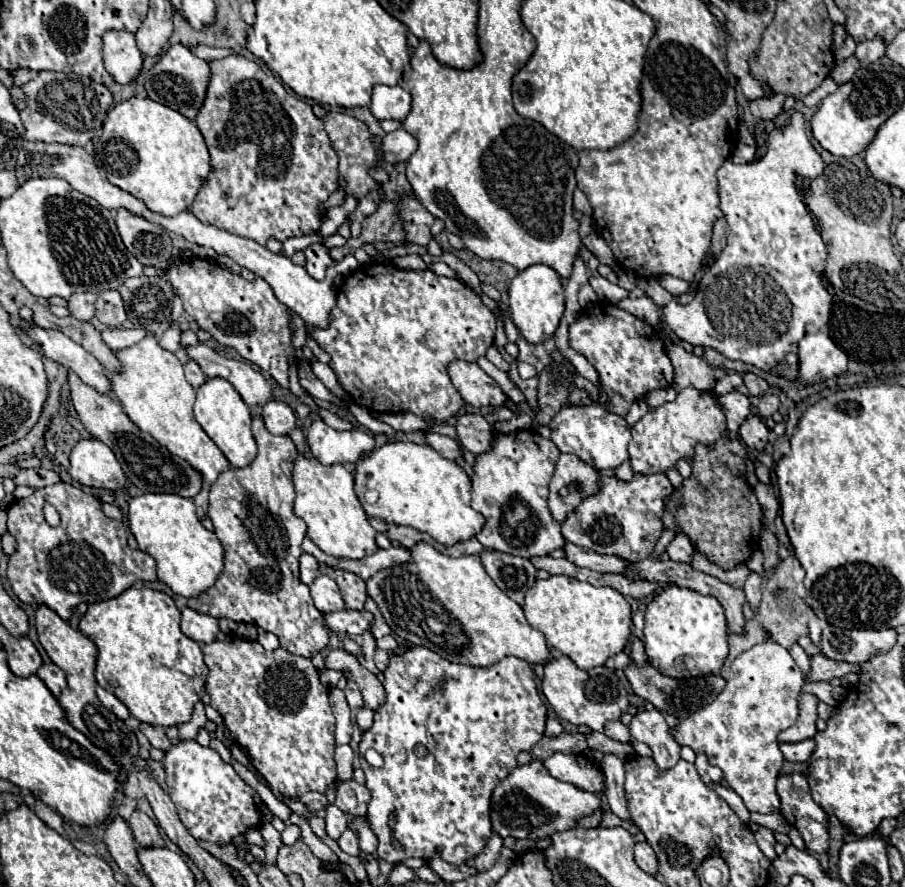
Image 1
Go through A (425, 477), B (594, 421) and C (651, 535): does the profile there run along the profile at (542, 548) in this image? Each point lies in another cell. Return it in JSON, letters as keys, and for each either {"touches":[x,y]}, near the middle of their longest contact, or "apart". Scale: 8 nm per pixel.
{"A":{"touches":[475,509]},"B":{"touches":[555,445]},"C":{"touches":[561,533]}}

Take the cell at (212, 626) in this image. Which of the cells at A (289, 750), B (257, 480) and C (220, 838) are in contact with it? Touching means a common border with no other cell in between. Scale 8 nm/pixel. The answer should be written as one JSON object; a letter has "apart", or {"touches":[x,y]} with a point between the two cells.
{"A":{"touches":[208,643]},"B":{"touches":[203,612]},"C":"apart"}

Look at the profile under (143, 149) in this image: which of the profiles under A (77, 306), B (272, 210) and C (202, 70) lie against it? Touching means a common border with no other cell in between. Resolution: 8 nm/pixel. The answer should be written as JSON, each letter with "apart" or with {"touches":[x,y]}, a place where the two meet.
{"A":"apart","B":{"touches":[209,162]},"C":{"touches":[169,107]}}

